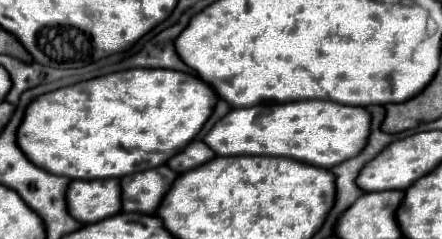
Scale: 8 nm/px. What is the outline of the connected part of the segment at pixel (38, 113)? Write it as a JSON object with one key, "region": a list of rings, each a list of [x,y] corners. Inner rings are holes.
{"region":[[[128,69],[36,97],[16,133],[22,153],[38,167],[70,179],[110,179],[154,169],[188,145],[210,117],[218,95],[198,77],[172,69]]]}

